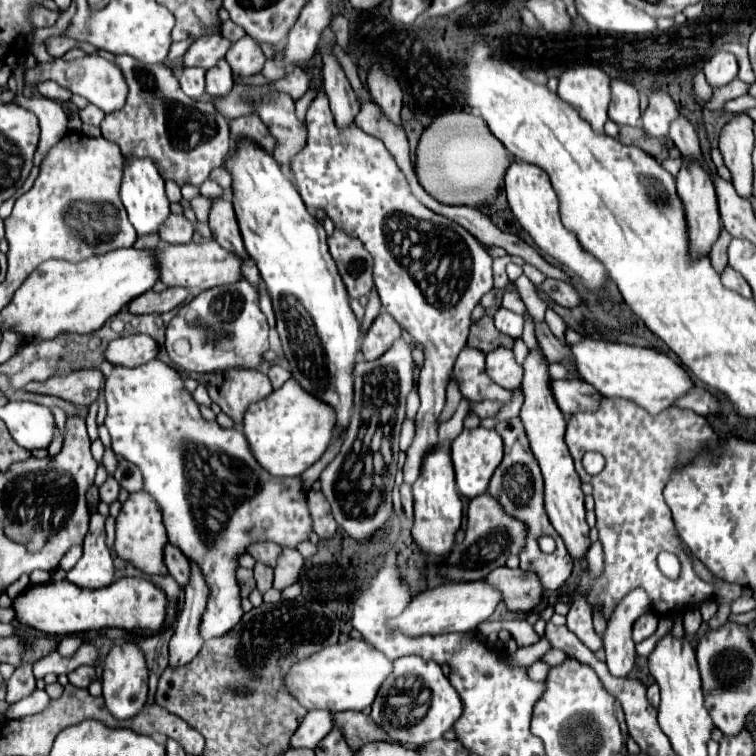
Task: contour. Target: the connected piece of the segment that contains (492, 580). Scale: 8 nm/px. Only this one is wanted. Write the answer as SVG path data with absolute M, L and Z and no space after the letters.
M502 566L492 570L484 582L494 586L502 594L502 602L512 612L528 614L540 604L542 586L534 572L524 572L520 568L512 570L508 566Z

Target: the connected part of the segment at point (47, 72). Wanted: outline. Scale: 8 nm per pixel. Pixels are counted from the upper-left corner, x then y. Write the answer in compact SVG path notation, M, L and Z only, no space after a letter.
M54 58L52 62L38 62L33 69L24 68L24 86L39 84L46 80L54 80L60 86L68 88L72 94L84 96L88 102L92 102L106 114L122 108L126 102L126 96L128 96L128 84L124 80L122 70L104 58L82 58L82 60L72 60L72 62Z

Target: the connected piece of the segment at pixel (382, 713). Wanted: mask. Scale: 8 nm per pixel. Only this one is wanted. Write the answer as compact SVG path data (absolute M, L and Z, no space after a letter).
M418 654L402 656L394 660L394 670L380 686L372 704L372 718L382 726L390 738L410 744L428 744L442 738L462 714L462 700L444 676L440 664L424 660Z

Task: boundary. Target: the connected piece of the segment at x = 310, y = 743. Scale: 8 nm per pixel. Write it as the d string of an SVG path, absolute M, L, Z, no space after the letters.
M312 710L304 716L300 722L298 730L292 736L292 746L306 746L306 748L316 748L316 744L332 730L334 720L330 712L324 710Z

